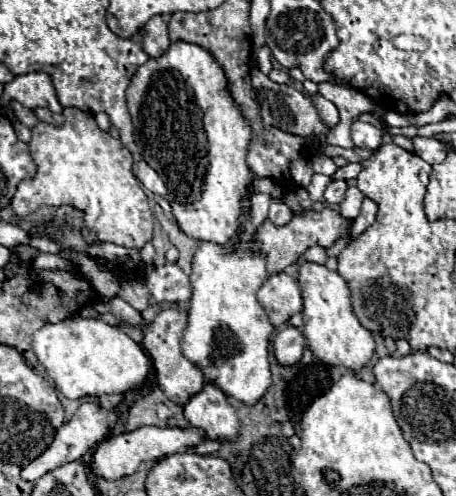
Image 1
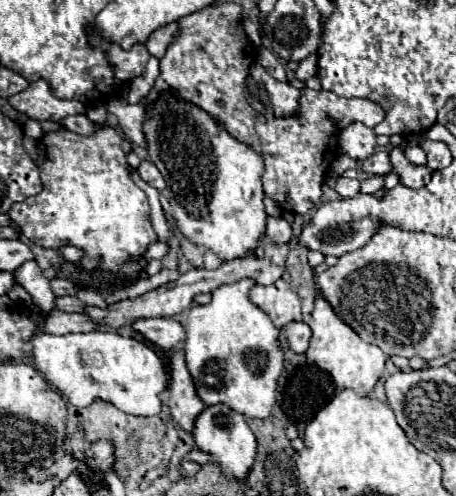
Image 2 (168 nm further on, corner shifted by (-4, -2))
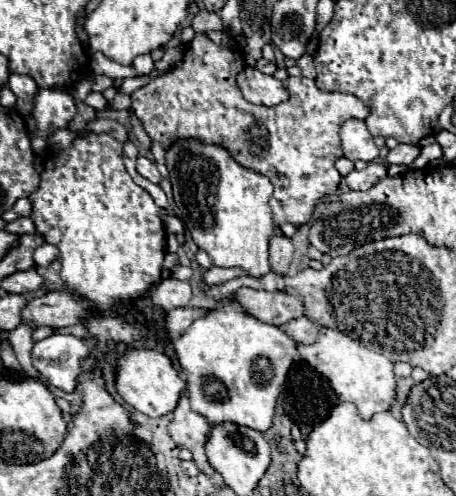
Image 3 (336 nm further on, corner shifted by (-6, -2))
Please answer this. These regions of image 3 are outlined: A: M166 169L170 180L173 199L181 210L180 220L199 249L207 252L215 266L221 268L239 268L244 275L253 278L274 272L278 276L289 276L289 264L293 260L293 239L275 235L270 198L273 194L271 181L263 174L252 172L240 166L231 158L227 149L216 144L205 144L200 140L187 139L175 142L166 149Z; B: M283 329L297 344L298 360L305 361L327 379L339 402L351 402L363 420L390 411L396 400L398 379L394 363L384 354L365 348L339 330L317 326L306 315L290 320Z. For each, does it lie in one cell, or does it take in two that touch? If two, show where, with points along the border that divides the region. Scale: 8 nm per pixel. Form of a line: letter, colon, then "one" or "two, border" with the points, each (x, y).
A: two, border (274, 235), (270, 238), (268, 244), (270, 271)
B: two, border (320, 327), (314, 342), (309, 344), (299, 343), (297, 345)

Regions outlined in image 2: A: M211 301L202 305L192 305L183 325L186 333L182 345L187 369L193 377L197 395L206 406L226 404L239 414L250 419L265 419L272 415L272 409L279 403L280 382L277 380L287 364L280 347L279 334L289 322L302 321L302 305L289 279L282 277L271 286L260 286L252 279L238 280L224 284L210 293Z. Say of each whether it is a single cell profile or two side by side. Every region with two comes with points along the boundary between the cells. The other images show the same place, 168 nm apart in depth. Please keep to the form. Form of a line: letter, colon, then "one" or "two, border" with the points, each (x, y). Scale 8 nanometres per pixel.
A: two, border (256, 285), (249, 291), (248, 297), (281, 331)

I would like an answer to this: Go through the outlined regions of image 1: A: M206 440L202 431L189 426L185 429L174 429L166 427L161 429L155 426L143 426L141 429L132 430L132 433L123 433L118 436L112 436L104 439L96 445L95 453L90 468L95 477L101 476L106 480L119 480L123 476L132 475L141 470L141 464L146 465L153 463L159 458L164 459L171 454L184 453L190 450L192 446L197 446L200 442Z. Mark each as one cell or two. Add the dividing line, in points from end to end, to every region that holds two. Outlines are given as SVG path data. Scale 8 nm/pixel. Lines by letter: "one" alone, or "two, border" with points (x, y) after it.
A: one

